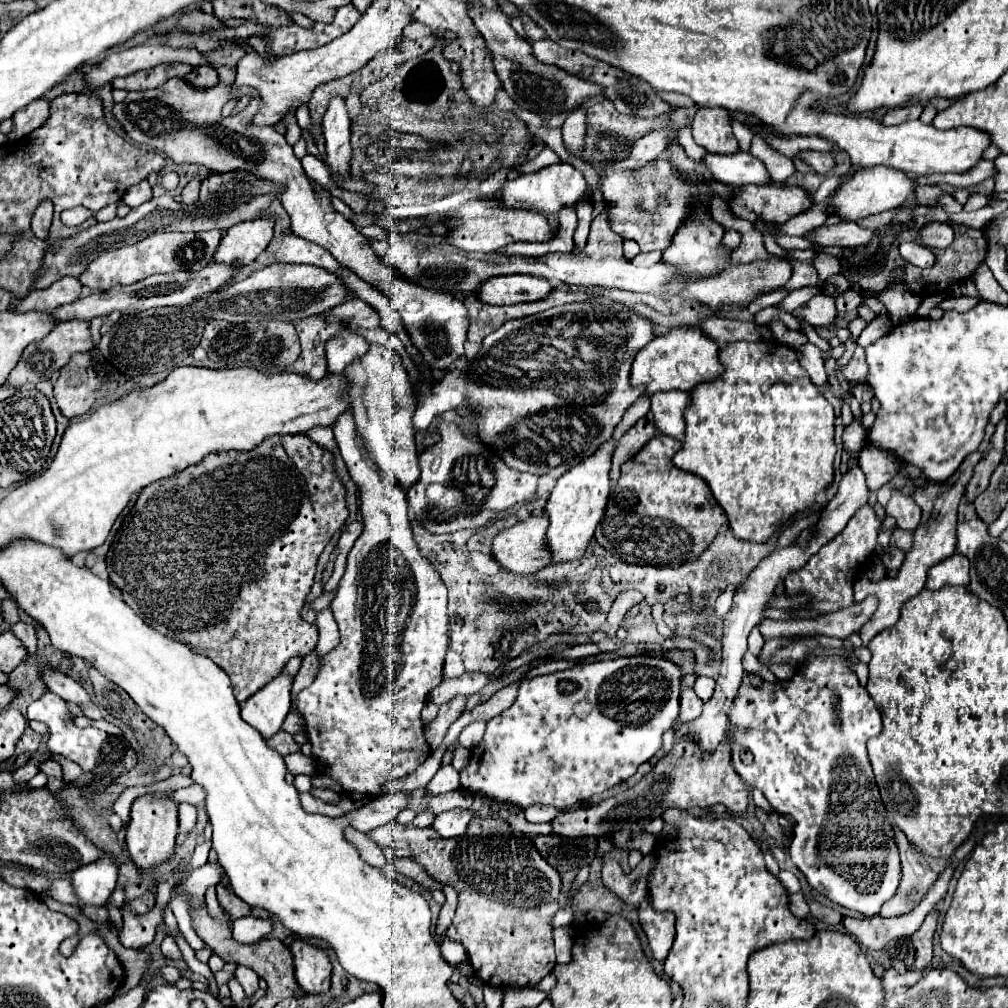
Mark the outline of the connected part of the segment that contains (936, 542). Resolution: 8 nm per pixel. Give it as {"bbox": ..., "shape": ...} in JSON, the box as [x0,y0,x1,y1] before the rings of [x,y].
{"bbox":[854,451,982,645],"shape":[[[980,451],[972,452],[964,459],[958,471],[946,483],[942,483],[942,485],[926,483],[926,489],[914,493],[916,505],[922,509],[922,519],[920,519],[920,525],[916,529],[914,545],[906,553],[906,559],[904,559],[904,563],[902,563],[902,567],[900,567],[900,571],[898,571],[898,575],[894,579],[872,583],[864,573],[856,575],[854,597],[856,599],[866,599],[868,595],[876,595],[878,601],[880,601],[876,613],[872,615],[872,619],[860,629],[860,637],[862,637],[864,645],[868,645],[870,639],[874,635],[878,635],[882,629],[892,627],[898,621],[902,605],[924,589],[926,577],[928,577],[928,567],[934,567],[936,563],[940,563],[940,559],[946,559],[948,555],[952,555],[956,551],[956,515],[958,515],[958,505],[960,505],[960,499],[964,497],[968,481],[972,479],[974,468],[982,456]]]}

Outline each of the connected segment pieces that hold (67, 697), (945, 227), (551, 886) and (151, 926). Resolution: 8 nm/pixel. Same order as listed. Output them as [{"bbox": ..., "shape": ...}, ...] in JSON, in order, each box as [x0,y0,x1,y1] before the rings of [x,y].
[{"bbox":[42,667,92,707],"shape":[[[44,667],[42,675],[44,675],[44,681],[46,681],[48,689],[50,689],[52,693],[60,695],[64,701],[76,703],[78,707],[82,707],[82,705],[86,705],[86,703],[92,703],[90,695],[88,695],[88,693],[84,691],[84,687],[82,687],[80,683],[76,683],[74,679],[66,677],[66,675],[62,675],[62,673],[50,669],[50,667]]]},{"bbox":[918,221,954,249],"shape":[[[932,221],[932,223],[926,223],[920,229],[920,235],[918,237],[920,237],[922,245],[926,245],[930,249],[944,249],[944,247],[950,247],[952,245],[954,229],[950,227],[950,223]]]},{"bbox":[366,819,562,989],"shape":[[[472,819],[468,831],[462,837],[442,839],[434,829],[406,827],[398,821],[390,821],[378,829],[366,831],[366,837],[380,847],[402,849],[410,859],[424,865],[426,871],[440,883],[450,885],[458,893],[458,907],[452,925],[446,931],[448,939],[462,943],[468,951],[470,963],[486,985],[510,989],[510,987],[534,987],[542,977],[546,977],[554,965],[554,939],[552,939],[552,919],[560,909],[558,897],[562,891],[562,879],[554,867],[550,867],[536,851],[530,837],[524,833],[514,833],[512,827],[500,819]]]},{"bbox":[120,907,162,945],"shape":[[[120,907],[124,917],[124,927],[120,931],[120,943],[122,945],[150,945],[154,941],[156,925],[162,921],[162,913],[158,907],[146,915],[136,915],[124,907]]]}]

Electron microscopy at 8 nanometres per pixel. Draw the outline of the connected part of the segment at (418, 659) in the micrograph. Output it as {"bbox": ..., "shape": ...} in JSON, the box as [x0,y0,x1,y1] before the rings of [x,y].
{"bbox":[296,407,450,797],"shape":[[[350,407],[338,415],[332,431],[348,473],[360,489],[364,531],[348,555],[346,573],[340,579],[336,597],[330,605],[340,629],[340,643],[320,657],[318,675],[312,685],[298,693],[296,707],[306,721],[306,737],[322,775],[338,781],[346,793],[380,797],[388,781],[404,779],[414,773],[430,755],[420,711],[426,705],[430,691],[442,681],[442,665],[450,645],[446,587],[438,571],[420,555],[412,539],[406,493],[370,459],[364,439],[356,431]]]}

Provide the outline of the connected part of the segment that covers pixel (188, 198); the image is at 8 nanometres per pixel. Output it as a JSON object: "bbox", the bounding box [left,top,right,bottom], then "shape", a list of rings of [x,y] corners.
{"bbox":[182,177,200,205],"shape":[[[192,177],[192,181],[188,181],[188,185],[182,189],[182,203],[192,205],[198,199],[198,191],[200,191],[200,177]]]}

